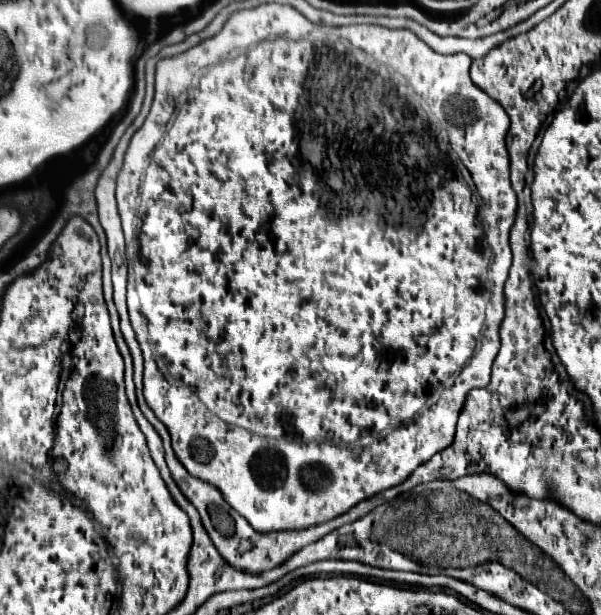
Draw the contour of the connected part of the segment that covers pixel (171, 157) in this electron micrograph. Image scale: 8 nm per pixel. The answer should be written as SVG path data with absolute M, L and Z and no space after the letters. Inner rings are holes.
M299 17L299 33L295 37L307 35L309 39L285 39L281 35L279 37L273 35L273 39L271 39L269 35L265 37L265 29L257 29L257 33L253 33L253 25L249 25L249 35L239 37L239 39L233 37L233 45L229 43L231 33L229 33L229 37L225 33L223 35L219 33L215 39L207 39L201 45L197 45L197 47L193 47L193 49L189 49L181 55L161 59L157 63L157 69L155 69L155 99L153 99L151 111L149 111L145 123L141 125L141 129L131 137L129 149L125 153L125 163L123 163L121 173L117 177L117 203L119 203L119 215L121 221L123 221L123 233L125 243L127 243L127 261L133 269L137 293L139 293L139 299L141 299L141 305L139 305L139 301L131 301L131 303L127 303L127 308L131 326L136 333L144 358L144 397L147 399L149 407L153 409L153 413L157 415L157 419L169 429L173 451L175 451L177 459L185 465L185 469L191 475L213 483L223 493L225 501L239 515L243 515L255 531L261 531L261 533L283 531L283 529L305 529L309 525L329 521L329 519L349 511L359 501L369 499L369 497L373 497L373 495L377 495L377 493L381 493L389 487L403 483L409 477L409 473L413 473L413 469L417 469L421 463L431 459L441 449L449 447L449 443L453 441L453 435L455 435L455 425L457 425L457 417L459 417L459 411L463 407L465 395L471 389L481 389L489 383L491 365L493 365L495 355L499 353L499 325L501 325L501 319L503 319L503 299L505 299L503 297L503 285L507 281L509 267L511 267L509 231L515 223L517 197L515 197L515 191L511 189L509 153L505 149L505 135L509 131L509 117L501 109L501 105L497 105L497 101L493 101L487 93L483 93L479 87L473 85L473 81L469 77L469 65L471 65L469 57L465 53L457 53L457 55L435 53L431 47L427 47L423 41L417 39L417 35L413 35L407 29L387 29L387 27L377 27L377 25L363 25L361 27L361 41L351 39L349 43L337 41L337 37L333 37L331 33L323 33L323 31L319 33L319 31L321 31L319 25L307 23L303 17ZM447 143L453 145L455 151L457 151L452 161L449 157L449 151L447 151ZM301 149L315 149L315 167L301 153Z

